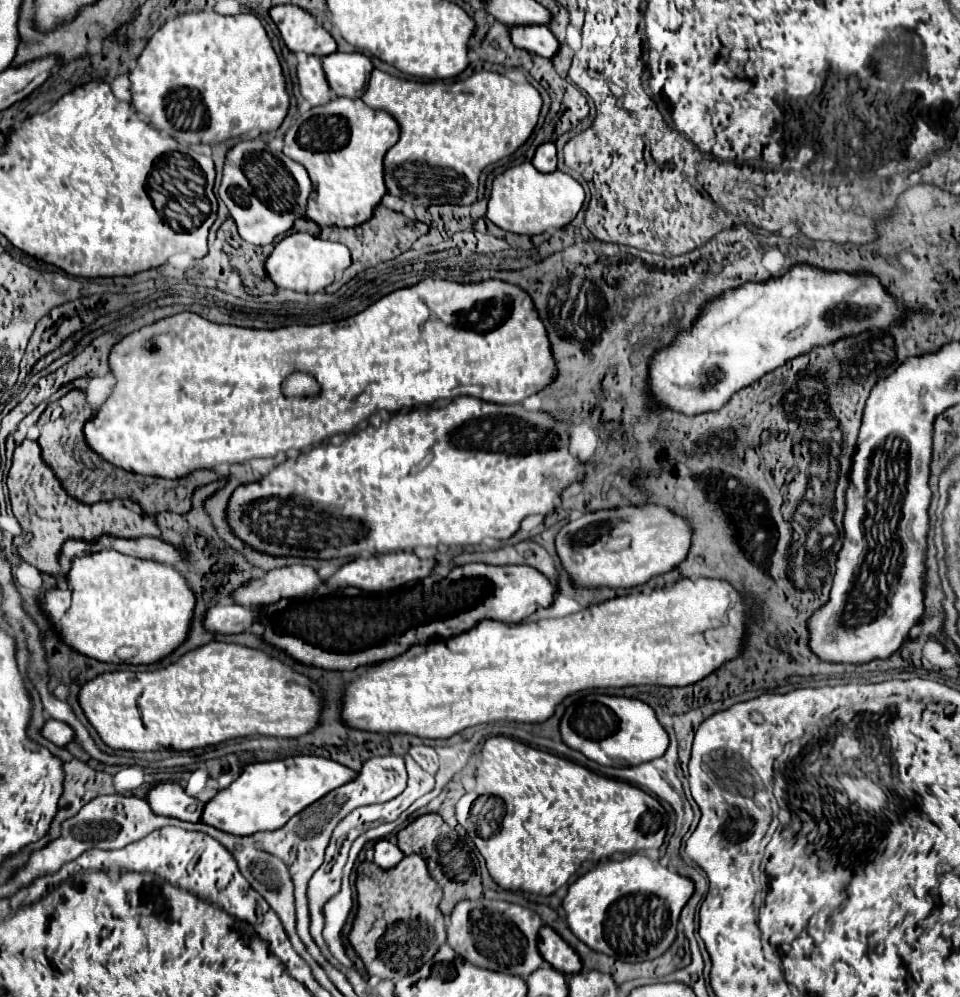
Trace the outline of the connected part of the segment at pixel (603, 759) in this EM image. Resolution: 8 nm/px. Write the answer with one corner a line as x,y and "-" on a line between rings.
585,694
565,710
559,722
559,732
571,750
581,752
601,766
637,766
655,760
655,756
663,756
669,746
669,736
657,722
653,708
627,696

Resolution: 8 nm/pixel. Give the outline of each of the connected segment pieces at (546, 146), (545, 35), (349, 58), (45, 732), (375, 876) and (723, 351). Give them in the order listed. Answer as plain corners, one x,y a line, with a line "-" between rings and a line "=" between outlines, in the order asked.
543,142
533,156
533,166
539,172
553,172
557,166
557,154
555,154
555,144
553,142
=
527,26
527,28
511,28
509,36
517,48
525,48
529,52
535,52
543,58
551,58
557,52
557,38
551,34
547,26
=
333,52
323,58
323,72
327,84
337,96
361,98
371,70
373,70
371,60
361,52
351,54
=
47,720
41,728
41,736
47,738
49,742
57,744
57,746
65,746
69,744
73,738
73,732
69,726
65,726
63,722
57,722
57,720
=
405,856
395,868
383,870
375,862
365,860
357,868
357,914
349,932
349,944
355,948
357,956
363,960
367,972
377,978
389,978
399,980
407,974
413,974
423,962
431,960
437,948
441,946
441,928
443,928
443,942
445,942
445,916
439,910
441,902
441,888
439,884
429,876
425,860
415,856
=
799,262
783,276
743,284
743,288
731,288
715,296
715,300
703,308
703,316
695,320
695,328
691,328
691,332
683,332
671,348
663,348
663,352
655,352
655,356
651,356
647,384
651,384
651,394
659,408
697,416
699,412
723,408
739,388
753,384
767,372
783,366
787,360
811,352
811,348
835,344
835,340
841,340
843,336
859,336
859,332
871,328
887,328
887,324
891,324
891,320
899,320
899,316
903,316
903,304
899,304
899,300
891,300
891,296
887,296
887,288
881,280
875,280
875,276
863,276
863,272
859,272
859,276
827,272
813,264

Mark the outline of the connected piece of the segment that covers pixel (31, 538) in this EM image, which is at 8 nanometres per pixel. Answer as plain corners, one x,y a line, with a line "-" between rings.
25,440
15,448
13,464
7,474
7,488
9,488
13,514
23,530
19,536
13,538
13,548
21,556
21,560
29,562
31,566
47,574
57,572
59,548
69,538
93,542
101,534
113,534
121,538
159,536
159,528
155,526
155,520
143,514
143,510
131,500
117,498
111,502
97,502
93,506
85,506
75,498
67,496
67,492
63,492
55,474
43,464
39,444
31,440

